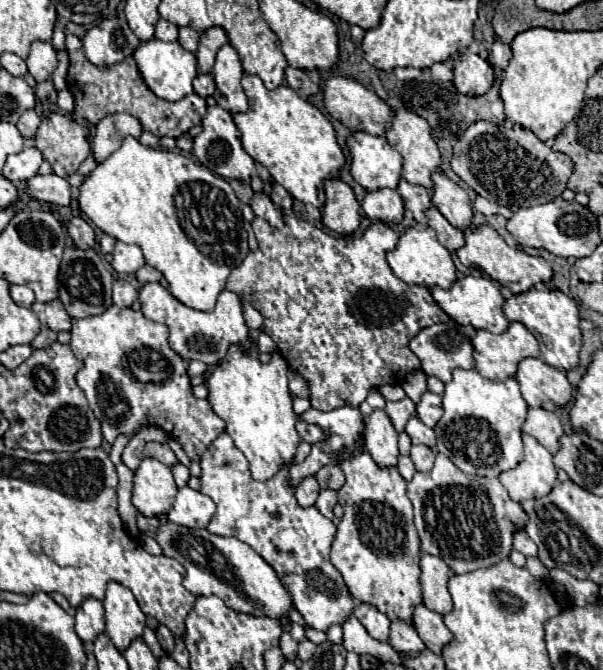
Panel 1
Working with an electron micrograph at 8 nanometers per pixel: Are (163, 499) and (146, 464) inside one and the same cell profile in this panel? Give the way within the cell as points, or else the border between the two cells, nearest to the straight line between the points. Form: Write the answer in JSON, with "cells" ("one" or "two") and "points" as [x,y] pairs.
{"cells":"one","points":[[155,482]]}

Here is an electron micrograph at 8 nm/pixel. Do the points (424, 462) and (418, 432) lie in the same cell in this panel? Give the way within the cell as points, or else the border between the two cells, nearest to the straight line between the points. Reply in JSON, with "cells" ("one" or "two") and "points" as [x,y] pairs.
{"cells":"two","points":[[412,445],[426,445],[429,449],[436,450]]}

